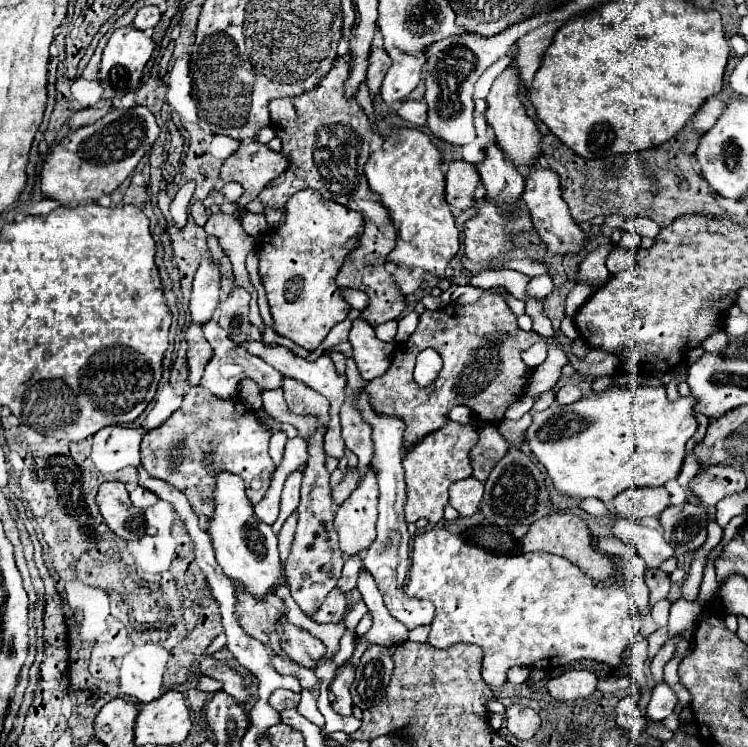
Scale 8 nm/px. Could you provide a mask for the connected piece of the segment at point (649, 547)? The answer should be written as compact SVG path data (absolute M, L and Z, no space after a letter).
M616 518L612 532L616 538L636 548L636 552L650 568L658 568L664 560L674 556L674 548L664 540L662 530L642 528L638 524L632 524L628 518Z

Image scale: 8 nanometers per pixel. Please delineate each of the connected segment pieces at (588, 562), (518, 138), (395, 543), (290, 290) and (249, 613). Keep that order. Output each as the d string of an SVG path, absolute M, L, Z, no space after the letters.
M548 514L548 516L536 520L534 524L530 524L528 532L520 540L520 550L522 552L542 550L542 552L564 556L570 562L574 562L578 568L582 568L586 574L590 574L590 578L594 578L594 580L606 580L606 578L610 578L614 574L612 560L594 550L592 534L590 534L588 526L584 524L584 520L580 516L572 516L572 514Z
M510 64L506 70L502 70L496 76L496 80L488 92L488 98L486 98L486 102L488 102L486 120L488 120L490 128L494 130L496 142L498 142L498 146L502 146L504 154L520 170L524 170L526 166L530 166L540 156L540 134L538 134L534 120L526 114L526 106L518 98L518 86L522 84L522 80L518 76L520 76L520 70L516 64Z
M360 390L354 394L354 406L360 410L362 418L370 424L372 428L372 442L374 442L374 456L372 456L372 466L378 472L378 486L380 486L380 502L378 502L378 536L372 542L372 546L364 552L364 566L370 570L374 576L378 590L384 596L384 604L390 610L394 618L404 622L410 630L422 624L430 624L434 618L434 606L426 600L410 600L404 594L404 580L410 564L410 548L408 540L410 534L406 530L406 520L404 520L404 506L406 506L406 482L404 482L404 468L402 468L402 442L404 442L404 430L406 422L396 416L384 416L378 414L372 404L370 396L366 390Z
M300 190L286 202L284 220L276 230L260 236L260 278L264 282L274 330L294 344L316 350L330 328L342 322L350 306L338 294L336 272L362 232L364 218L332 200L324 200L316 190Z
M236 584L236 612L238 612L238 624L242 630L256 640L260 640L264 646L280 652L278 646L278 618L286 614L284 602L268 592L266 598L252 596L242 584Z

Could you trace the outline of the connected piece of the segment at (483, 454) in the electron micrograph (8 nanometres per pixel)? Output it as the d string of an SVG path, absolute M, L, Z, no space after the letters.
M494 424L492 426L480 426L478 434L480 434L480 440L470 454L472 468L474 468L472 476L476 480L484 482L488 478L488 474L492 472L492 468L504 458L508 446Z

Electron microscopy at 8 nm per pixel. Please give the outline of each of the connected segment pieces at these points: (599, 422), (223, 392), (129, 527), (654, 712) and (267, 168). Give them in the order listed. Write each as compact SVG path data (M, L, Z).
M612 386L604 392L598 392L598 394L588 394L586 398L574 402L574 404L568 404L568 406L560 406L560 404L552 404L548 410L540 412L534 416L530 428L526 430L526 442L530 446L530 452L538 458L538 462L546 468L554 488L564 494L564 496L570 496L570 498L598 498L602 502L610 502L614 496L618 496L620 492L624 492L626 488L634 488L634 486L664 486L668 480L676 478L680 474L680 468L682 468L682 462L684 462L684 456L686 456L686 442L694 436L696 428L698 428L698 422L694 418L694 398L692 396L686 396L686 398L678 398L676 402L668 402L666 398L666 392L664 392L664 386L660 388L652 388L652 386L634 386L634 388L628 388L628 386Z
M210 320L206 326L204 326L204 336L206 340L210 342L214 354L210 358L210 362L206 364L204 368L204 376L200 380L200 386L210 390L214 396L218 396L220 400L235 398L237 396L237 384L246 376L246 378L252 378L256 384L260 384L262 388L268 388L268 390L274 390L274 388L280 388L280 382L282 382L282 374L278 370L274 370L272 366L268 366L266 362L262 362L262 358L258 356L252 356L248 354L244 348L238 348L230 338L228 334L218 326L218 320Z
M104 482L100 488L98 488L98 494L96 494L96 502L100 506L100 512L106 520L106 524L110 526L110 530L120 536L120 538L126 538L126 540L138 540L144 530L146 530L146 520L144 520L144 512L138 510L132 502L130 502L130 496L126 492L126 486L122 482Z
M662 680L656 684L656 688L652 692L652 700L646 708L648 718L652 718L654 722L662 722L666 716L670 716L674 712L676 704L678 704L676 692L670 688L670 684L666 680Z
M242 142L240 148L224 160L220 178L224 182L240 182L244 194L238 200L240 206L246 206L254 200L262 188L286 170L288 162L280 152L272 152L266 144L260 142Z

